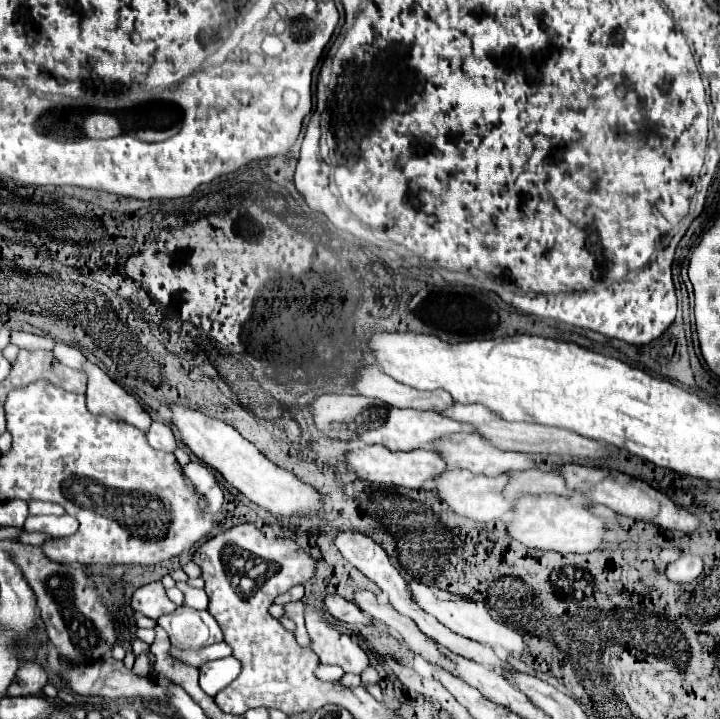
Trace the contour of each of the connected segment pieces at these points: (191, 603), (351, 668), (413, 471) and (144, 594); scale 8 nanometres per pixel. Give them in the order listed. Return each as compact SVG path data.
M179 583L177 587L183 591L183 595L185 595L185 605L187 605L187 607L207 609L207 595L205 595L203 589L195 589L195 587L187 585L187 583Z
M305 605L305 623L311 637L311 651L323 665L339 665L345 673L361 673L367 665L367 653L347 633L337 631L323 615L323 611Z
M363 445L353 447L347 453L349 469L371 483L383 483L383 485L401 485L407 489L421 489L427 485L433 485L435 479L441 475L441 471L447 469L447 463L443 463L441 455L435 449L415 449L415 451L391 451L387 447L379 445Z
M149 583L133 593L131 607L139 613L143 613L149 619L159 619L165 613L171 613L177 609L177 605L167 597L167 591L163 583Z

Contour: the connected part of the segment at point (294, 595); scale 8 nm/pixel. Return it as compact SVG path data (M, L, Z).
M295 585L295 587L291 587L287 593L277 595L277 597L275 597L275 603L283 605L283 603L287 603L287 601L301 601L301 597L303 597L303 587L301 587L301 585Z

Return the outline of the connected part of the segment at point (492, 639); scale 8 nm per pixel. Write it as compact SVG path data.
M411 583L411 593L417 597L417 603L421 605L421 609L425 609L427 613L431 613L433 617L437 617L437 621L441 621L445 627L449 627L451 631L455 631L457 635L463 635L467 639L473 641L481 641L481 643L489 643L489 645L497 645L497 643L505 643L505 651L513 653L515 657L523 657L525 653L531 655L529 645L525 643L525 639L511 627L495 621L489 611L485 609L483 603L479 601L471 601L459 595L453 595L449 591L441 591L437 587L429 587L423 583Z

